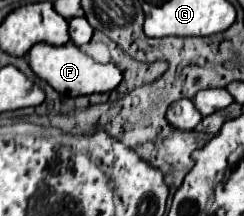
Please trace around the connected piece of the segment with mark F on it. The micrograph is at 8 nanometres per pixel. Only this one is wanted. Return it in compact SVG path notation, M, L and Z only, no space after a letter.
M36 43L28 51L28 63L30 63L30 69L42 81L46 81L58 93L70 95L70 97L92 95L92 93L108 93L108 91L116 89L118 83L122 81L122 73L114 63L106 63L106 65L96 63L84 51L80 51L80 47L76 47L72 43L66 43L66 45L60 45L60 47L48 45L48 43Z

